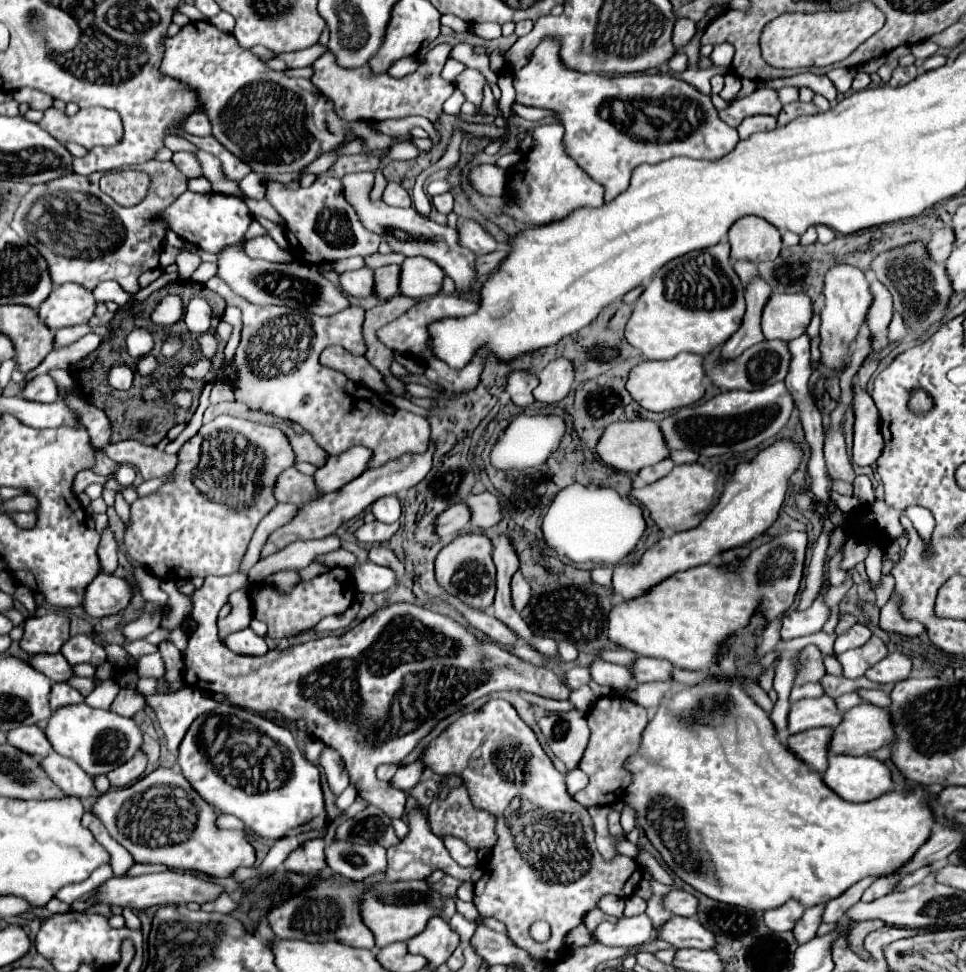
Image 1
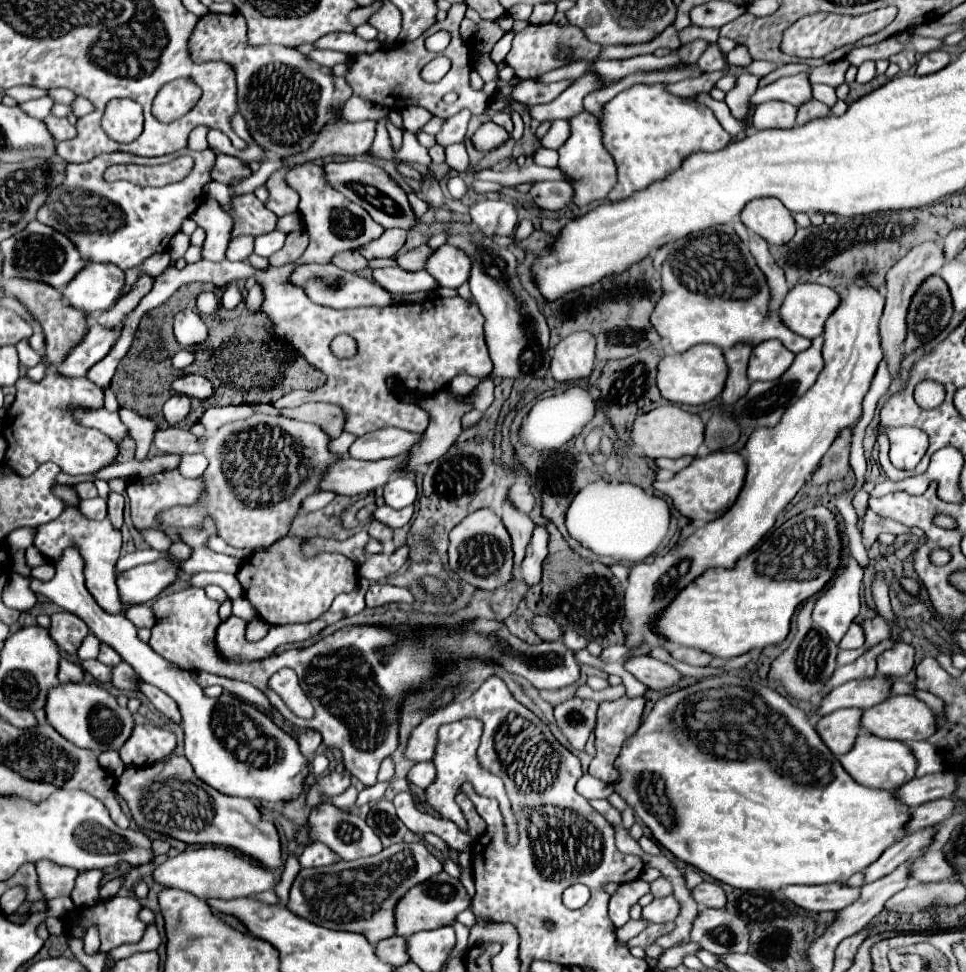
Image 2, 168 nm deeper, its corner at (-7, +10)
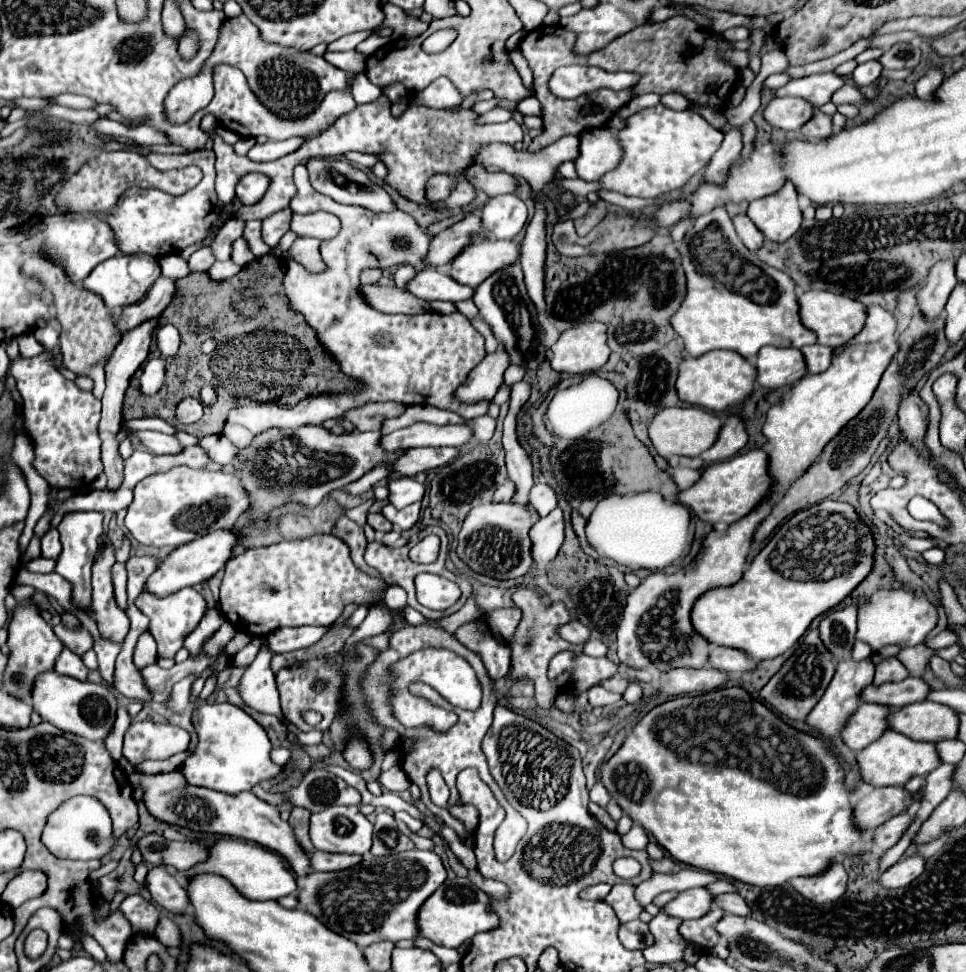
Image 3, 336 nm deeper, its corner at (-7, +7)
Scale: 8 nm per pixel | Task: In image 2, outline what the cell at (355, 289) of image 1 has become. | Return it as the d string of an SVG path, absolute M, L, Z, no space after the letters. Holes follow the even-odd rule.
M399 267L373 269L373 279L389 293L415 293L437 287L437 283L431 279L431 275L427 275L427 271L409 273Z

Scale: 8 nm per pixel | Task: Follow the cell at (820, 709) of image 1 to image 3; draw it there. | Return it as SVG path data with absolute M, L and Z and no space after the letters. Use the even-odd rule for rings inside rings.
M905 678L903 682L889 682L883 686L869 686L863 692L865 702L877 702L891 708L903 708L913 702L923 702L931 692L929 684L921 678Z

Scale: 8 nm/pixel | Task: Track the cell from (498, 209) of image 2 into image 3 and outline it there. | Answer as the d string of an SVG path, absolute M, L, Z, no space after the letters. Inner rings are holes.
M515 194L489 198L481 210L481 220L487 230L499 240L513 240L527 222L527 206Z

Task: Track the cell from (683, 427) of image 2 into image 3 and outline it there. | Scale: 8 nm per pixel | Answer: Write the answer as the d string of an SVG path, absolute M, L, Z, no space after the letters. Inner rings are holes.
M687 406L687 408L665 408L659 412L651 426L649 426L649 438L653 440L653 446L659 456L669 458L669 456L699 456L707 448L711 448L717 440L719 428L723 426L721 418L715 416L713 412L707 412L697 406Z

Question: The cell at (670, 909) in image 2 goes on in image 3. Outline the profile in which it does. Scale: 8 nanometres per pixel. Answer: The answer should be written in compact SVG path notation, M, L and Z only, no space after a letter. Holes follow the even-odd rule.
M693 888L679 892L679 896L665 906L665 912L671 916L679 916L681 920L705 916L711 910L715 896L707 888Z

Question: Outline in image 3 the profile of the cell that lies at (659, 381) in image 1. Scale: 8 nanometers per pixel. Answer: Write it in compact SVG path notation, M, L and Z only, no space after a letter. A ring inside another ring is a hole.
M711 350L699 358L685 358L679 366L677 392L679 398L687 404L701 406L707 410L727 410L747 402L755 390L757 368L747 358L733 350Z

